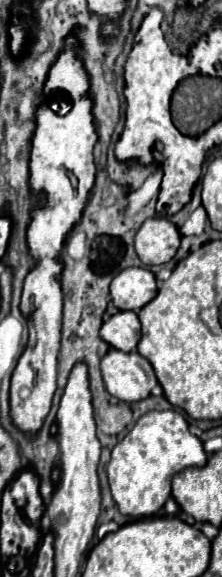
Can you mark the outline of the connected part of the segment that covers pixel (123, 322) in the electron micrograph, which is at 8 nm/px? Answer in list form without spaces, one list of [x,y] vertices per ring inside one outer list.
[[[124,310],[114,314],[102,324],[100,330],[102,340],[106,340],[112,348],[118,348],[122,352],[136,350],[136,344],[140,340],[140,320],[138,314],[132,310]]]

